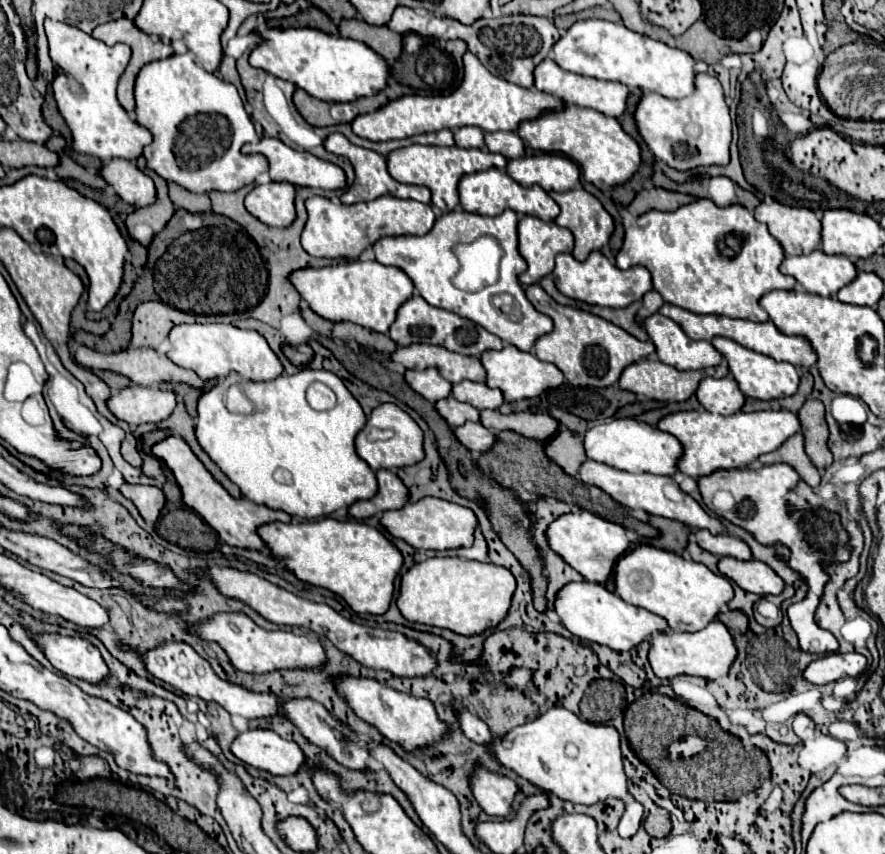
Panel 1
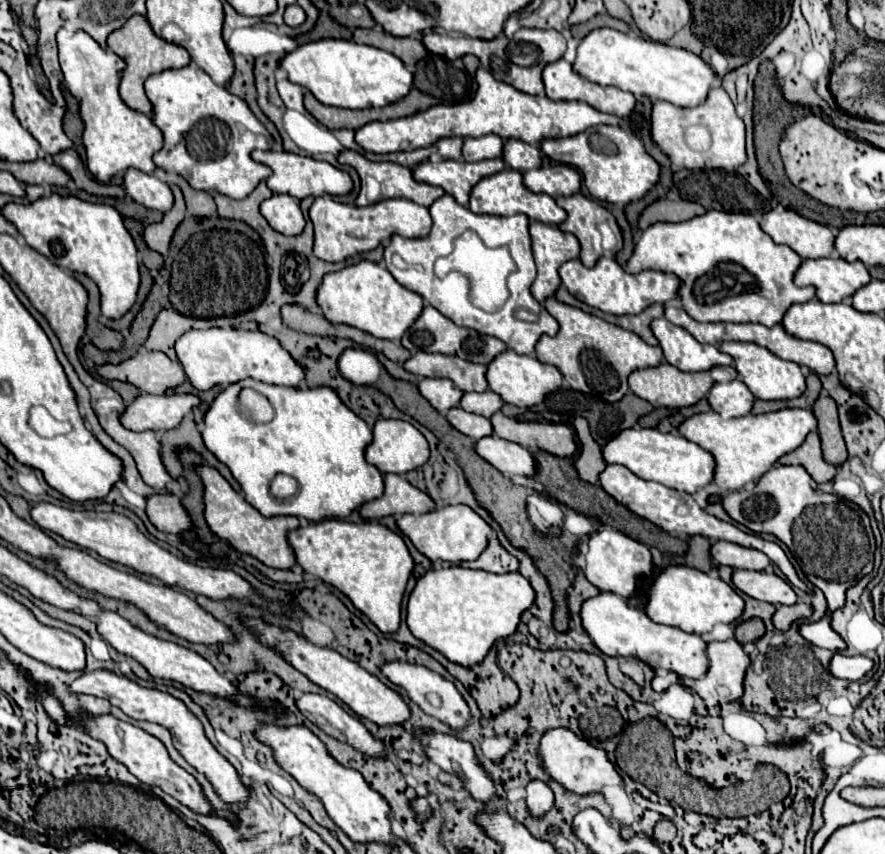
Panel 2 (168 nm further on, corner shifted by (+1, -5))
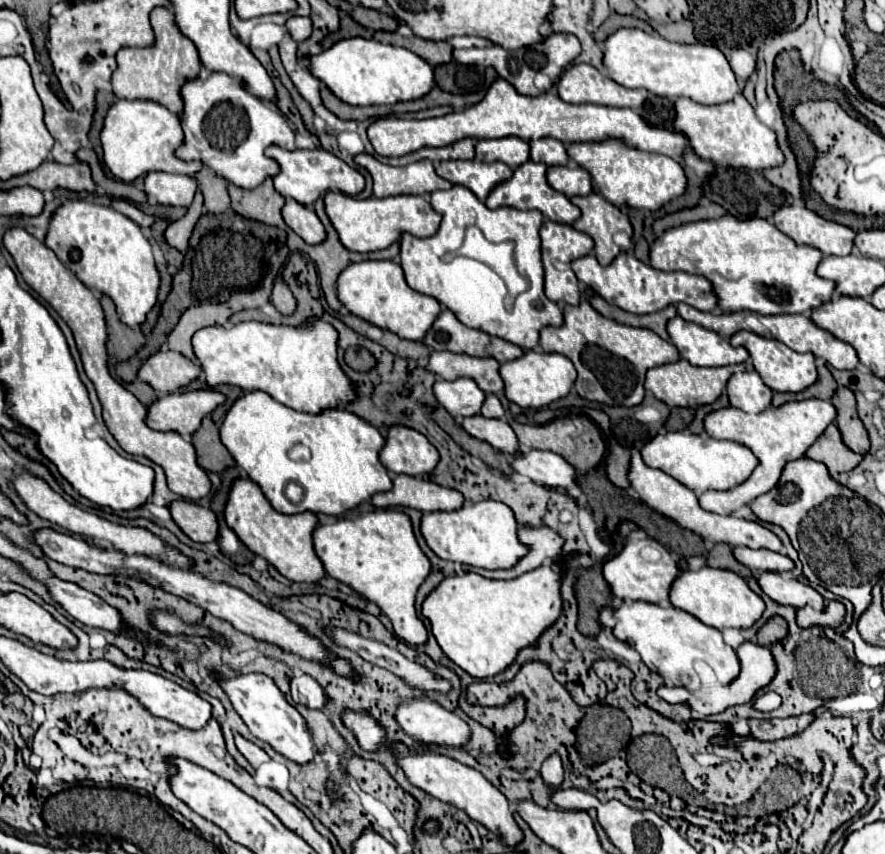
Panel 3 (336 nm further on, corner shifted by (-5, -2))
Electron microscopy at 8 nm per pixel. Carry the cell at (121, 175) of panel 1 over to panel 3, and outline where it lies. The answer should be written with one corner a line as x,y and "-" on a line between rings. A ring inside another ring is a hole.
153,171
153,173
145,175
143,189
145,189
147,197
153,197
161,205
189,207
193,201
193,195
197,191
197,183
195,183
195,179
191,179
187,175

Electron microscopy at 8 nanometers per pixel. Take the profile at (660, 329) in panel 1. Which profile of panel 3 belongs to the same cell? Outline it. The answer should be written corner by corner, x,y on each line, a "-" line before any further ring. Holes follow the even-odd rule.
679,315
669,321
667,333
673,345
679,349
679,355
697,367
735,365
749,357
747,349
731,347
727,339
703,329
697,323
689,323

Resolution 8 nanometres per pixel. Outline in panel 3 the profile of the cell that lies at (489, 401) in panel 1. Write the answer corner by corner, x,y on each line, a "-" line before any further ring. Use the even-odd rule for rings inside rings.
493,393
485,395
485,405
481,407
481,415
503,419
503,407
501,407
501,401
497,399
497,395
493,395

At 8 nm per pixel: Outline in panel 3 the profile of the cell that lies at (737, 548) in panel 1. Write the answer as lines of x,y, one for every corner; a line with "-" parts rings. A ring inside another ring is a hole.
733,547
733,557
755,573
763,573
763,571
787,573
793,569
793,561
787,555
781,555
781,553
775,553
769,549

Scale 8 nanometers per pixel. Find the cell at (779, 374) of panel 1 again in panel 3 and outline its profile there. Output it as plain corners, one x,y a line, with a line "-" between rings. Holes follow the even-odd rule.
739,331
735,333
729,343
733,347
745,347
751,355
753,367
755,371
761,375
763,383
773,389
773,391
781,391
781,393
801,393
803,389
811,387
817,379
817,369
815,369
815,357
811,353
797,353
793,349
789,349
787,345
783,345
781,341
775,339
765,339
755,335
753,331

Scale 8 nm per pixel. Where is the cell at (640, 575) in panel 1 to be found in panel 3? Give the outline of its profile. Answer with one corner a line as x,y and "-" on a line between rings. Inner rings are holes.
703,567
699,571
683,571
671,585
669,601
673,607
697,617
699,621
715,629
751,627
765,609
761,597
749,589
743,577
739,577
733,571
711,569
711,567

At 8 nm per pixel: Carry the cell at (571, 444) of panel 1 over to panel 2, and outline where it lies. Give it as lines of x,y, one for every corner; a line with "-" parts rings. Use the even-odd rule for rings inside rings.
577,416
571,420
571,426
577,432
577,440
579,440
579,456
575,460
575,468
579,472
579,476
589,482
589,484
599,484
599,474
605,470
607,462
603,460
601,454
601,446
593,440
593,436
587,432
589,424
585,418

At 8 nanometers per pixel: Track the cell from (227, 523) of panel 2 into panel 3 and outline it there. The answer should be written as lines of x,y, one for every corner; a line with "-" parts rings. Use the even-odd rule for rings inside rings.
235,479
225,505
227,527
247,545
249,551
267,559
283,577
295,583
315,583
325,575
319,557
313,551
311,533
317,525
317,517
309,511
297,515
277,513
261,493
259,485
251,479

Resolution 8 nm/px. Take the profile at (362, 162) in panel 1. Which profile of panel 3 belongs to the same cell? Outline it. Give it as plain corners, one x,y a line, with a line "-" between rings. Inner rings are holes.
359,153
353,159
359,167
365,167
373,177
373,195
391,197
391,195
427,195
435,189
449,189
451,183
439,177
431,161
423,159
405,167
391,167
379,163
369,153

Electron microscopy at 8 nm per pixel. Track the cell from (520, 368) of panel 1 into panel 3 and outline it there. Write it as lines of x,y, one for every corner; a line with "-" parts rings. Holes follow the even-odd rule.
525,351
519,359
503,363
499,373
505,383
505,397
517,403
519,407
535,407
535,409
565,397
577,377
577,371
567,357
559,353
535,353
535,351

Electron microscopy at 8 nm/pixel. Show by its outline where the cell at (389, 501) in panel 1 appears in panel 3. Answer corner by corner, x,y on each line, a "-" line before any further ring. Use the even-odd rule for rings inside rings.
397,475
393,489
377,493
373,505
379,509
387,507
413,507
417,511
455,511
463,503
463,495
455,489
439,487
433,481
423,481
411,475

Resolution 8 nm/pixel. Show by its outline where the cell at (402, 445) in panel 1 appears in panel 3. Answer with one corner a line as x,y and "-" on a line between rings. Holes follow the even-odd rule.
391,425
379,461
393,473
423,475
433,471
439,461
437,449
423,433
405,425

